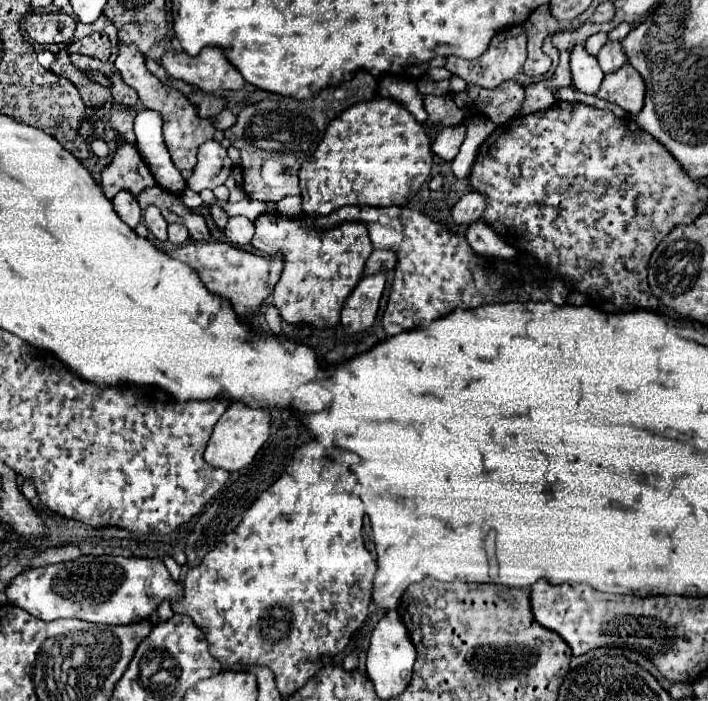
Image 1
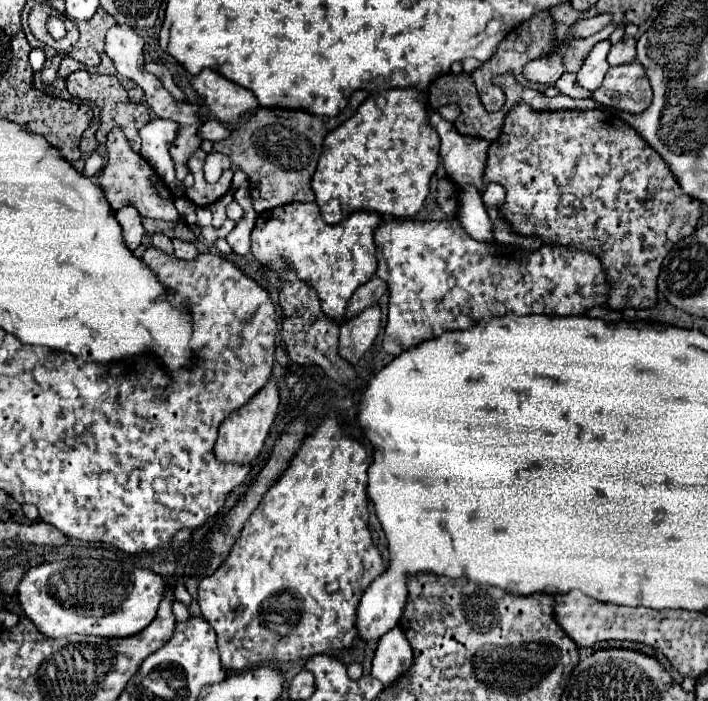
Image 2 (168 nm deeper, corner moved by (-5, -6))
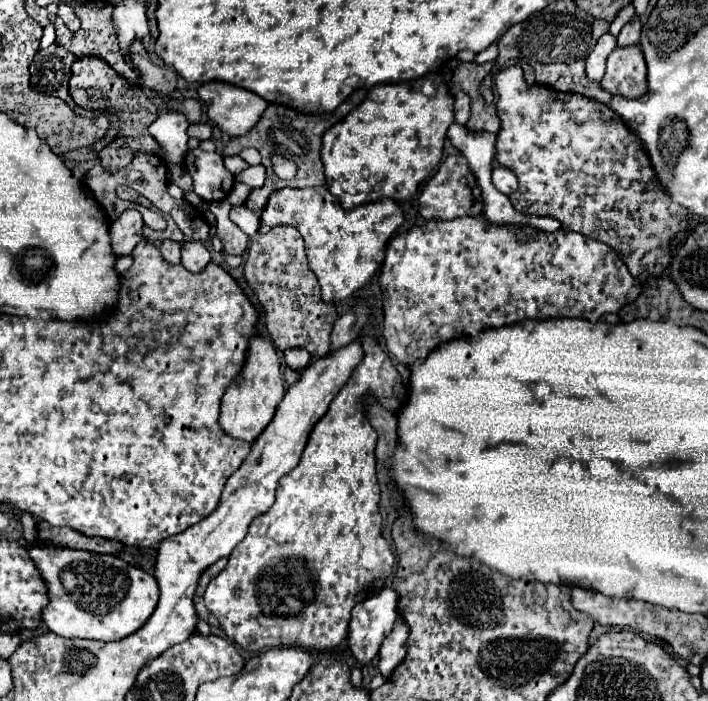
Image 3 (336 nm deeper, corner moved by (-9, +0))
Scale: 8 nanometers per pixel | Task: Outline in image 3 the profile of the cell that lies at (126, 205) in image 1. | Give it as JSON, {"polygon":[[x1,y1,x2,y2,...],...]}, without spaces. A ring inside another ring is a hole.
{"polygon":[[138,210,122,212,122,216,114,220,110,226,110,240,114,254,116,256,132,254,136,244,142,240,142,228,144,228,144,220]]}

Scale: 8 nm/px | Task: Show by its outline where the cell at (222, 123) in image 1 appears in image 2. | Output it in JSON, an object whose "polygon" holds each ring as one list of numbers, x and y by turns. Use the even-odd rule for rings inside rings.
{"polygon":[[208,120,200,126,200,138,202,140,210,140,210,142,220,142,224,138,228,138,230,132,226,130,224,124,220,124,218,120]]}

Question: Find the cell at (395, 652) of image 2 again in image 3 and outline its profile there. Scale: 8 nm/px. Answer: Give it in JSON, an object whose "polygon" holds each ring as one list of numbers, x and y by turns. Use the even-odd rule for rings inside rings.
{"polygon":[[398,618,394,630,384,638,378,654,378,670,384,678,388,678,392,670,406,658,406,640,408,640,408,626,402,618]]}

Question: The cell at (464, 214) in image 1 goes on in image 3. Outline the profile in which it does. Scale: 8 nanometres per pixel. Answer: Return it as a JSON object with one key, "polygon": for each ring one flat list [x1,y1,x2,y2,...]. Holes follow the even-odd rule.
{"polygon":[[496,166,496,168,494,168,494,172,492,172,492,182,494,182,494,186,496,186,502,194,506,194,506,196,510,196,510,194,518,188,518,182,516,182,516,176,512,176,512,170,502,168,502,166]]}

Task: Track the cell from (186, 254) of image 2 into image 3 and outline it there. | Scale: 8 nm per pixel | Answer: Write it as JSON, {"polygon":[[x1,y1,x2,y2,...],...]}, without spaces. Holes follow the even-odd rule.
{"polygon":[[196,240,182,242,182,264,188,270,200,272,210,260,212,260,210,252,206,250,206,246,202,242,196,242]]}

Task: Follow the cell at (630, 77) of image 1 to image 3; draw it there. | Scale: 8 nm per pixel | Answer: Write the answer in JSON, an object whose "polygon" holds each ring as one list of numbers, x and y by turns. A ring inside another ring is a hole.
{"polygon":[[640,46,616,48,608,56,608,68,600,86,612,96,618,94,626,100,642,98,642,94,648,90,648,78]]}

